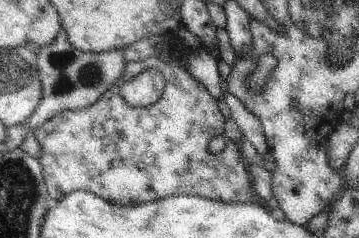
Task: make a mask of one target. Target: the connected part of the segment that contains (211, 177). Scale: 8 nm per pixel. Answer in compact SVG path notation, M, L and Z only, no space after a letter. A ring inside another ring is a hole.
M155 55L144 61L131 61L126 64L119 80L95 104L86 109L62 110L34 130L41 146L38 161L42 166L49 199L55 203L70 192L89 191L107 202L127 207L160 201L173 195L197 195L224 203L252 202L255 199L247 164L234 141L226 141L221 153L209 151L209 142L223 134L225 120L216 98L177 61L170 63ZM152 68L160 70L165 77L161 98L151 106L129 106L121 96L121 87L144 70Z

